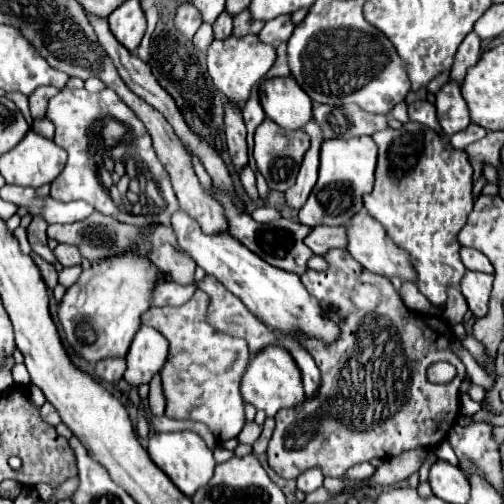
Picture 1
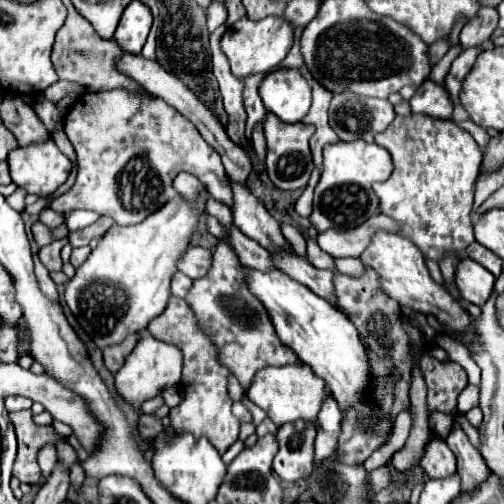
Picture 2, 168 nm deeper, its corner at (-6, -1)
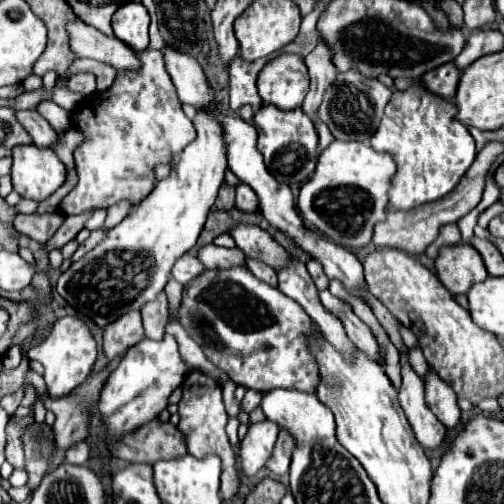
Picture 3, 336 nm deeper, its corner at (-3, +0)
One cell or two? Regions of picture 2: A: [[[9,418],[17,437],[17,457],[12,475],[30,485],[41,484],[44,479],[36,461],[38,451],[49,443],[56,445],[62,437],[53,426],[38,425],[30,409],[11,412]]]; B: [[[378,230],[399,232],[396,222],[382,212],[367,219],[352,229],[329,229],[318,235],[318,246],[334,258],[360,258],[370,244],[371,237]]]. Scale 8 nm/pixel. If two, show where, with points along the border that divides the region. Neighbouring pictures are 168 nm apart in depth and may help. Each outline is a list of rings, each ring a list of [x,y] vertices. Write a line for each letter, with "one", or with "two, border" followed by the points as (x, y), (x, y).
A: one
B: one

